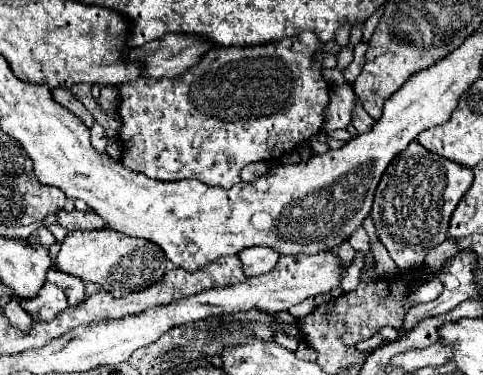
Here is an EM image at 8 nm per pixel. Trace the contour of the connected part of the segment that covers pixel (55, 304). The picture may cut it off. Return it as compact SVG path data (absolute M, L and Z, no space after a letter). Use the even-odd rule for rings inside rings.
M45 285L35 299L21 301L21 307L31 315L37 313L43 321L49 321L57 313L67 309L67 297L57 285Z

